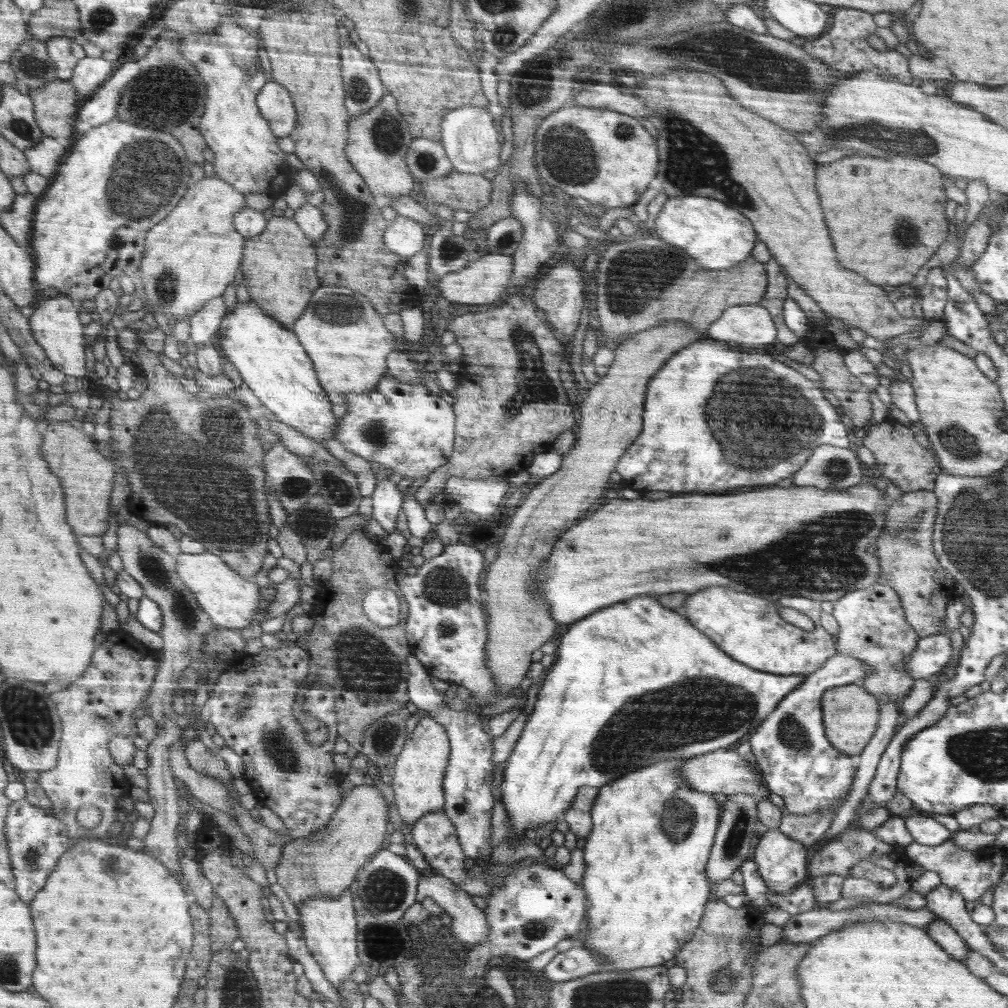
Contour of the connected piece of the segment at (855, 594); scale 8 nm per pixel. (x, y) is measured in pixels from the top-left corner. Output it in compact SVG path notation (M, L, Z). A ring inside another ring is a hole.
M876 582L864 589L853 590L846 596L833 601L833 617L839 624L836 634L840 638L838 652L856 657L870 667L864 680L856 684L864 687L876 698L901 701L916 681L908 670L904 670L904 661L919 644L919 634L911 626L903 610L903 602L894 587Z

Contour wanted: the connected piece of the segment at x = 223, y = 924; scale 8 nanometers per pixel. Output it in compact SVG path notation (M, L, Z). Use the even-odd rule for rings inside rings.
M216 897L210 912L213 947L214 952L218 953L218 951L232 946L238 938L241 938L240 929L238 928L238 921L230 912L227 903L222 897Z

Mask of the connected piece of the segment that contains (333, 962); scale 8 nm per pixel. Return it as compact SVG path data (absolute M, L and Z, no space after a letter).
M346 890L336 898L316 896L302 902L298 908L303 926L303 939L308 951L320 965L326 980L338 988L350 978L350 974L361 964L356 954L356 922L354 922L354 906L352 906L352 890Z

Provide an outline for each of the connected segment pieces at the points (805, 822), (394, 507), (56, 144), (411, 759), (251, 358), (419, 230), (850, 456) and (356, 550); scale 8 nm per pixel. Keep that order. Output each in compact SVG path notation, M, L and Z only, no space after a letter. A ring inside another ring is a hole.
M827 811L824 815L821 813L788 814L781 819L778 830L782 830L788 838L794 838L796 842L802 842L804 846L810 847L810 844L818 842L831 828L835 814L831 811Z
M389 477L377 481L373 494L373 509L371 518L374 518L382 528L390 534L394 532L396 518L400 514L404 492L398 489L398 485L390 481Z
M46 136L36 148L27 150L25 153L30 159L34 172L54 181L63 165L62 158L68 154L68 142Z
M422 716L404 743L393 769L392 792L396 809L404 823L415 825L424 814L440 811L445 805L443 781L450 765L451 743L446 728L430 716Z
M250 300L248 303L237 303L235 308L228 310L228 316L217 338L217 342L243 377L244 384L260 399L262 409L269 409L278 418L278 422L294 426L304 436L312 438L315 442L322 443L334 440L336 435L336 422L338 419L332 414L332 404L328 394L322 390L322 384L314 371L312 359L302 350L298 338L290 328L282 326L266 311L262 312L258 304Z
M397 215L384 233L384 242L393 253L405 261L427 246L430 231L421 222Z
M818 444L806 464L796 472L793 486L840 490L860 482L860 466L852 448Z
M363 531L350 533L344 540L339 549L334 550L332 556L333 573L330 578L324 582L318 583L317 596L312 601L311 615L314 619L314 626L309 632L297 635L298 639L306 639L308 641L308 652L311 656L310 674L302 680L302 685L296 693L296 700L292 707L292 716L296 718L296 722L300 724L304 737L311 746L321 746L327 742L329 738L329 730L322 722L316 720L312 716L306 714L306 710L302 708L306 692L312 687L312 683L316 679L322 679L334 688L336 694L336 720L337 734L350 744L350 750L360 753L363 750L363 742L365 740L366 730L371 723L386 717L388 714L396 713L399 710L408 710L408 703L411 702L410 691L408 690L408 656L411 656L410 643L407 639L407 630L404 629L404 622L408 618L409 606L399 588L397 572L401 567L405 567L404 561L398 560L396 554L392 554L392 550L388 549L385 543L372 542L372 538L368 538L368 534ZM376 587L388 587L394 591L400 600L400 610L398 616L400 623L382 628L370 619L362 610L363 600L366 594Z

